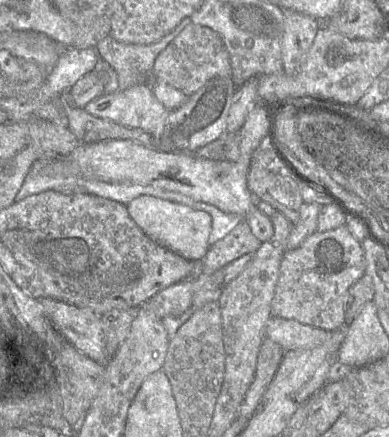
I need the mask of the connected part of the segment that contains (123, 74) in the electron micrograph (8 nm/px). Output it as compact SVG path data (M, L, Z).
M189 17L184 18L172 31L152 44L124 43L109 34L93 49L99 57L100 65L115 72L118 89L125 90L134 85L146 84L153 73L158 54L190 23Z

